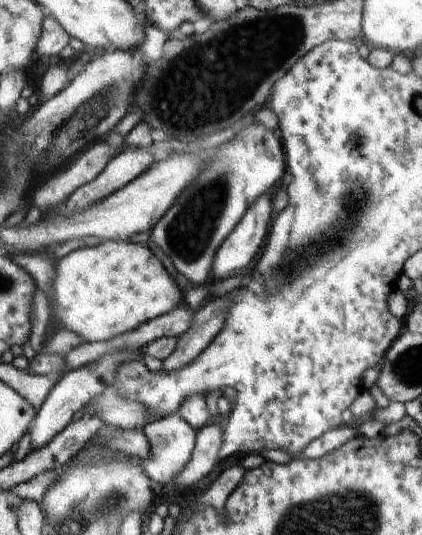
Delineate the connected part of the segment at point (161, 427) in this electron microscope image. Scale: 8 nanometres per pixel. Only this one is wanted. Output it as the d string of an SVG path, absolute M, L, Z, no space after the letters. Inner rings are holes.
M178 412L148 423L141 431L144 433L146 447L149 448L149 458L144 457L143 460L139 460L137 457L133 457L131 462L139 461L139 466L141 466L143 474L149 478L149 482L153 482L153 484L173 483L175 476L191 460L191 452L195 449L197 431L185 422Z

